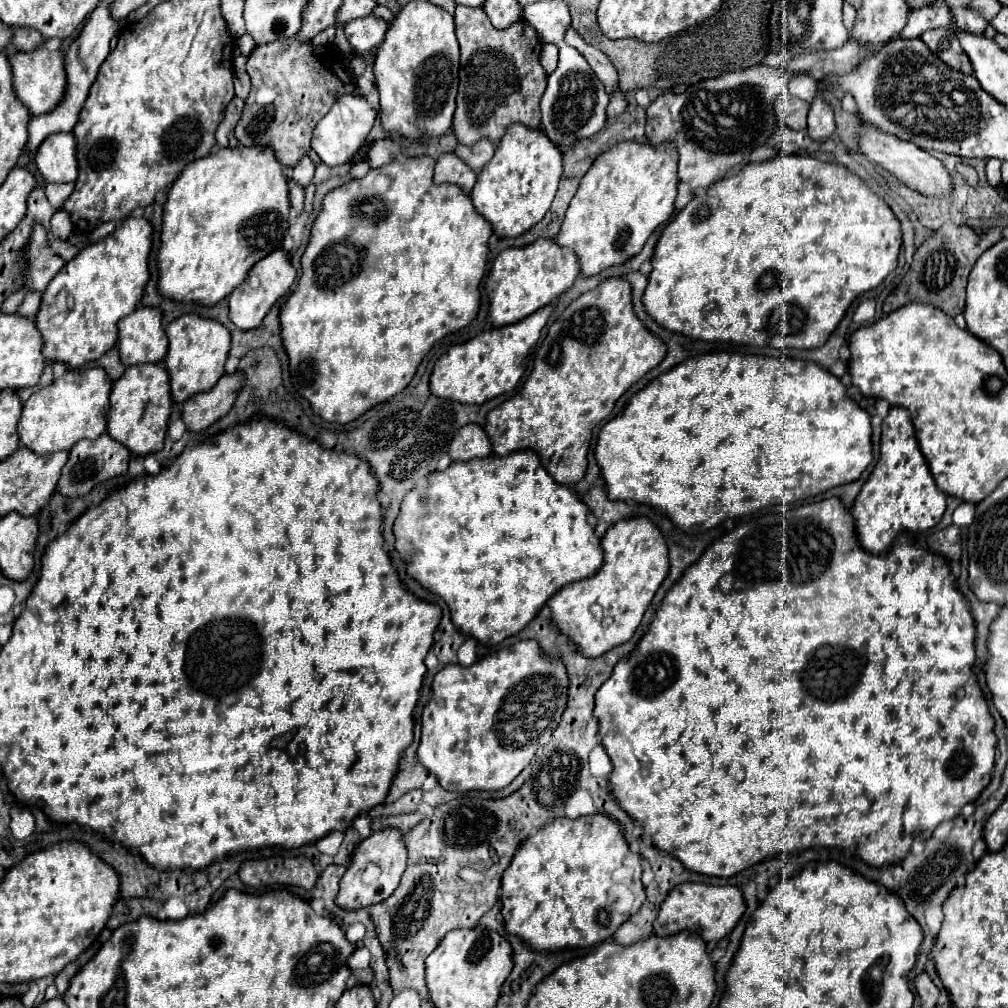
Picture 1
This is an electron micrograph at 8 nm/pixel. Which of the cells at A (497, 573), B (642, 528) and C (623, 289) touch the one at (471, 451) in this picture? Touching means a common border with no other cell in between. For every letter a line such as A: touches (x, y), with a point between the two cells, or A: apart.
A: touches (472, 458)
B: apart
C: touches (488, 437)

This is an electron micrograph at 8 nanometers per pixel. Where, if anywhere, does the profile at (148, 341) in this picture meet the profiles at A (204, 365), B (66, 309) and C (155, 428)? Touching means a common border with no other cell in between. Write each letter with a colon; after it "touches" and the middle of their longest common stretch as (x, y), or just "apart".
A: touches (168, 343)
B: touches (119, 321)
C: touches (144, 364)

